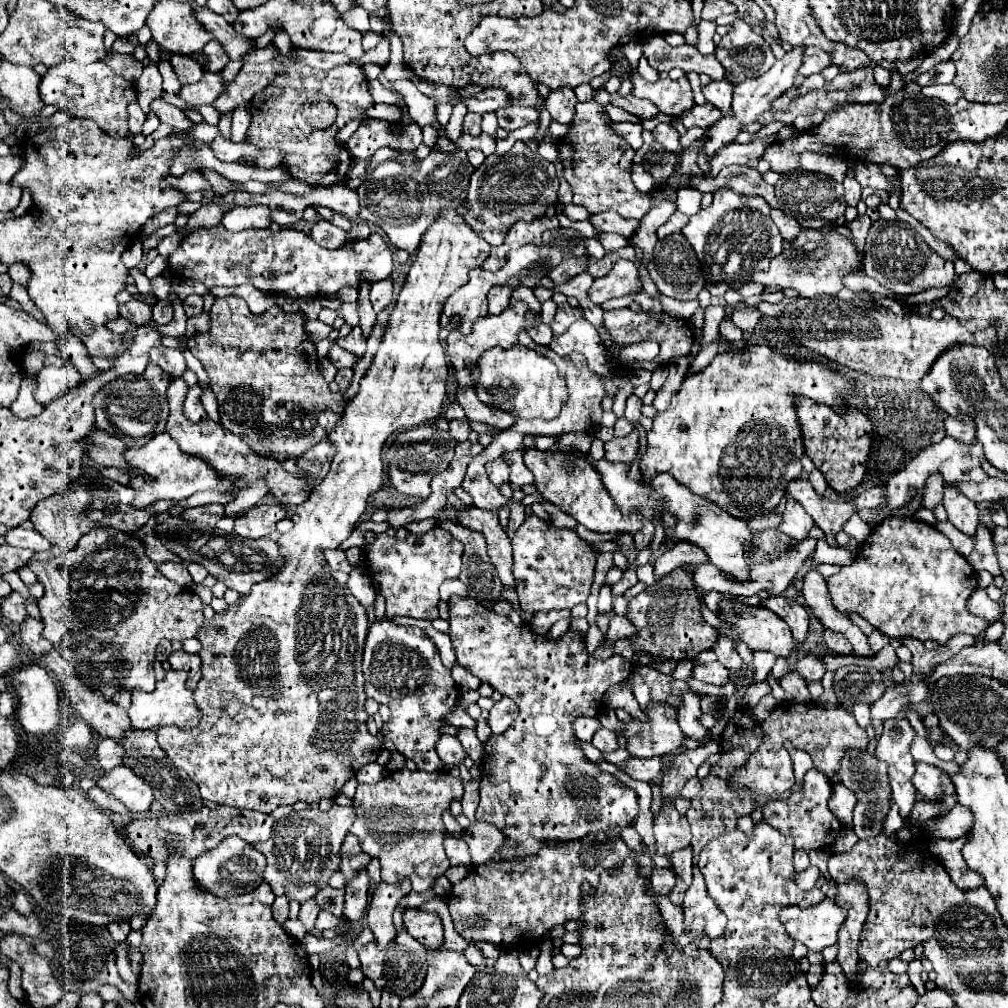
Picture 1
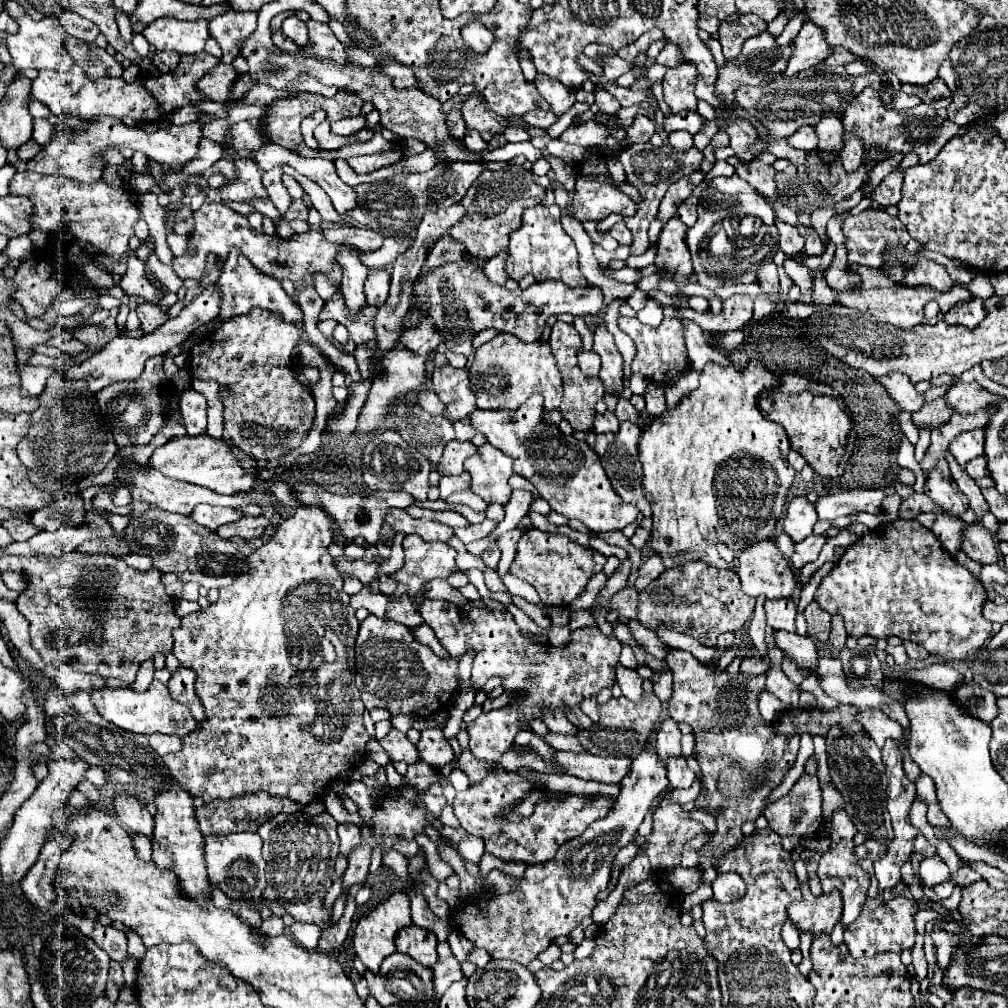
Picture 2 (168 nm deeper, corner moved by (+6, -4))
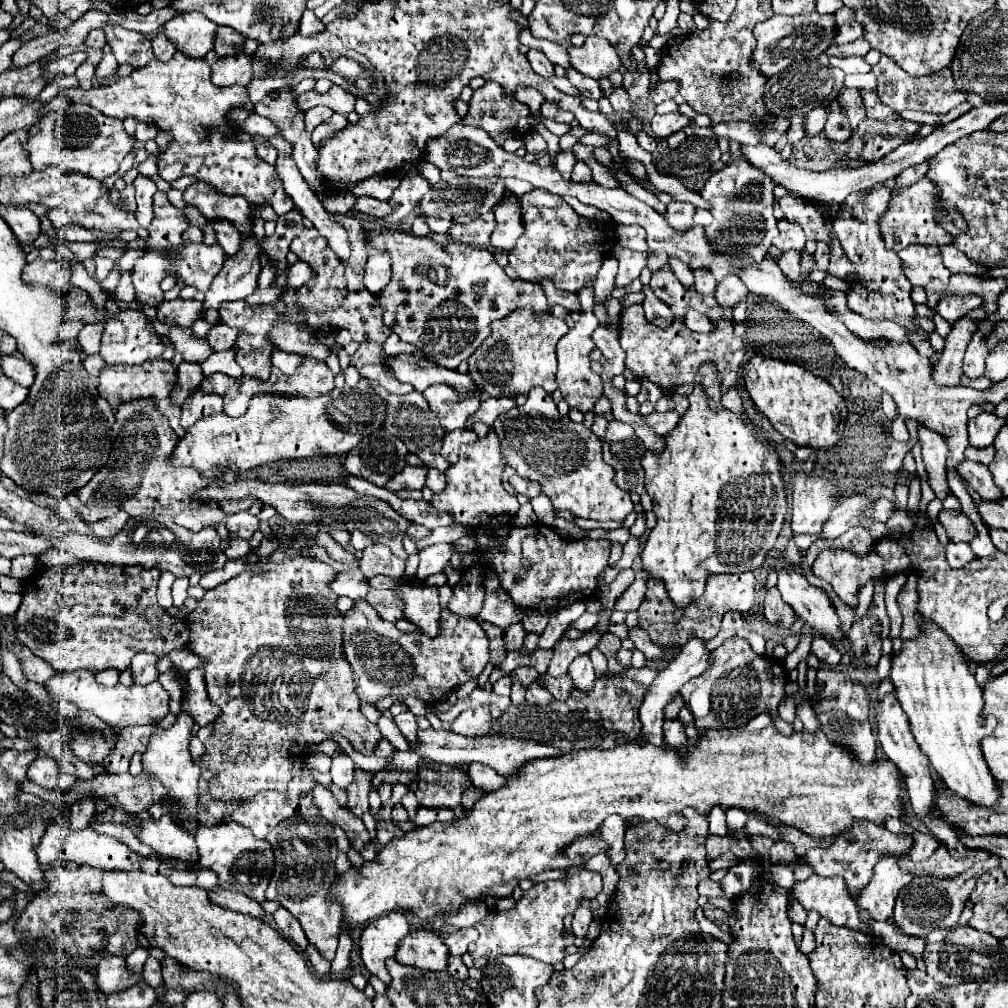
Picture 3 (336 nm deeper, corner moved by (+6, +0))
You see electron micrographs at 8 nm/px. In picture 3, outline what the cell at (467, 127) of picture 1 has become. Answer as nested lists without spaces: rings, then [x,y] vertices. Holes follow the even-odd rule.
[[[487,81],[483,87],[475,89],[473,99],[471,99],[471,103],[469,103],[469,113],[467,113],[467,117],[463,119],[465,125],[485,129],[497,145],[501,145],[505,139],[523,139],[523,137],[529,133],[531,125],[537,121],[541,121],[541,123],[543,123],[551,133],[555,133],[557,137],[561,137],[561,135],[565,135],[565,133],[571,131],[571,125],[569,125],[569,123],[557,123],[553,120],[541,117],[541,115],[531,115],[531,113],[529,113],[529,107],[527,107],[525,103],[519,103],[515,97],[505,95],[505,93],[501,91],[501,85],[499,85],[499,83],[493,83],[493,81]]]

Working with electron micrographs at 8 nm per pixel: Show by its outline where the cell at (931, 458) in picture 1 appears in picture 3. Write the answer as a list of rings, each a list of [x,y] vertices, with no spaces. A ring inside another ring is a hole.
[[[981,413],[975,419],[969,419],[969,445],[971,447],[989,447],[1001,429],[1005,419],[995,413]]]

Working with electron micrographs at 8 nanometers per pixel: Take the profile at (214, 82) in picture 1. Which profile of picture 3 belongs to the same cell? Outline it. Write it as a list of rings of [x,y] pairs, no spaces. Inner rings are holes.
[[[241,53],[241,55],[227,55],[221,57],[217,63],[211,65],[213,75],[211,81],[217,87],[231,87],[231,85],[243,85],[247,87],[251,81],[251,57]]]

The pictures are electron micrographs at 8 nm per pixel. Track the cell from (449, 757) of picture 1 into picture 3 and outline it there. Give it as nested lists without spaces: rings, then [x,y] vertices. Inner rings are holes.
[[[403,711],[401,715],[397,715],[395,723],[411,743],[419,741],[419,735],[417,735],[419,733],[419,725],[417,725],[417,719],[415,719],[415,715],[411,711]]]

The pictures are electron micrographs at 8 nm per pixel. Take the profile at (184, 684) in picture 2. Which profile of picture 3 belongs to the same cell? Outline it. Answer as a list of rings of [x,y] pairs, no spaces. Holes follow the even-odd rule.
[[[201,667],[191,669],[183,681],[185,681],[185,693],[181,697],[183,711],[187,711],[197,721],[199,727],[211,725],[217,719],[217,715],[221,715],[221,711],[217,711],[217,707],[209,703],[209,697],[205,695],[205,681]]]

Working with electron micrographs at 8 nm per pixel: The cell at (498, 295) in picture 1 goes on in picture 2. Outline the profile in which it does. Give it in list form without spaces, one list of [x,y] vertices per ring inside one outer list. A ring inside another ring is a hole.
[[[501,249],[497,257],[489,259],[485,263],[485,275],[493,281],[493,283],[499,283],[499,285],[505,285],[505,279],[507,279],[507,273],[505,273],[505,259],[509,257],[509,249]]]

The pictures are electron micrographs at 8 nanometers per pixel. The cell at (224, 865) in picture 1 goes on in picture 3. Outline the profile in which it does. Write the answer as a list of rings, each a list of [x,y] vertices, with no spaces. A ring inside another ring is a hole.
[[[235,821],[219,823],[213,827],[199,827],[195,833],[195,841],[199,847],[199,865],[215,871],[219,875],[219,885],[223,889],[243,891],[257,903],[265,901],[265,889],[275,867],[269,843],[257,839],[247,827],[241,827]]]

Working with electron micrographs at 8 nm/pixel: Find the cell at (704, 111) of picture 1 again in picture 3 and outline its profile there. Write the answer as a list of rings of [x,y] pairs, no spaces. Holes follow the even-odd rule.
[[[669,113],[669,115],[655,115],[651,119],[651,131],[657,137],[669,137],[675,131],[681,131],[689,127],[691,117],[681,115],[681,113]]]

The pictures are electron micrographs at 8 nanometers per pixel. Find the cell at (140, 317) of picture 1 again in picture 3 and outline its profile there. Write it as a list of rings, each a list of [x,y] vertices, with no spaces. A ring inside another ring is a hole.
[[[175,299],[171,303],[161,303],[157,307],[157,319],[163,323],[173,323],[173,325],[183,325],[191,327],[197,321],[197,311],[201,311],[201,303],[191,299]]]

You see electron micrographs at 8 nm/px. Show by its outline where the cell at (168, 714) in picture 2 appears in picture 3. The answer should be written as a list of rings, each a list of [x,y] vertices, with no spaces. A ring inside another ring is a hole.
[[[79,669],[73,673],[65,673],[65,671],[57,673],[47,685],[47,691],[59,701],[71,701],[79,709],[87,709],[95,713],[99,719],[103,719],[115,729],[125,729],[133,725],[151,725],[155,721],[161,721],[169,713],[169,693],[159,685],[159,681],[153,681],[143,687],[141,685],[103,687],[95,681],[95,675],[91,671]]]

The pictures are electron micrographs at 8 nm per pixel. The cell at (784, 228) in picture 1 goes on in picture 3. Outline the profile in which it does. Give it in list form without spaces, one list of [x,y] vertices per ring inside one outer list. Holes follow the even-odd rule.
[[[791,225],[777,239],[773,239],[773,245],[777,245],[781,251],[789,251],[789,249],[803,251],[805,249],[805,233],[801,231],[799,225]]]

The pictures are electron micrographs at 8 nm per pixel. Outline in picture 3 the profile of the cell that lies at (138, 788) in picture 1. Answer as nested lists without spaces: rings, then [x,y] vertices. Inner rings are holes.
[[[165,815],[161,819],[139,819],[135,827],[139,841],[163,855],[187,861],[199,859],[193,835],[181,831],[181,827],[177,827],[177,823],[173,823],[171,817]]]

